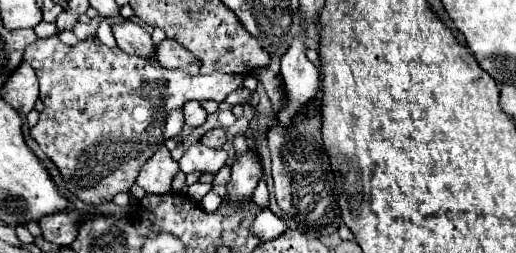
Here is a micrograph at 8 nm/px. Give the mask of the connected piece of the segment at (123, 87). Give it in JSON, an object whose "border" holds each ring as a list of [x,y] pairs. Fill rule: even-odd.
{"border":[[[56,35],[38,39],[26,49],[24,59],[36,69],[40,79],[40,99],[44,101],[44,111],[30,135],[56,163],[68,191],[74,191],[78,199],[92,205],[112,201],[118,193],[130,193],[140,165],[152,157],[152,153],[156,153],[166,139],[180,135],[184,127],[182,107],[186,101],[212,99],[220,103],[244,83],[244,75],[236,73],[214,71],[210,75],[190,75],[182,69],[166,69],[156,59],[126,55],[118,47],[106,47],[96,37],[88,37],[76,45],[64,45]]]}

